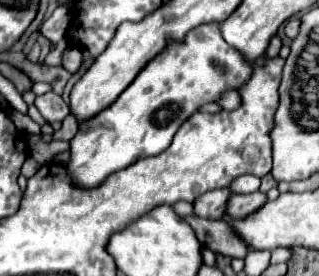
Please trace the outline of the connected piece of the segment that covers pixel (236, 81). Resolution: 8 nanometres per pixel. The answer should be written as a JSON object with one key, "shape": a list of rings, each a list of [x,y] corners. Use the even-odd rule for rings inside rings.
{"shape":[[[219,22],[201,24],[199,28],[193,28],[185,36],[185,40],[167,40],[163,52],[159,52],[137,74],[137,78],[123,90],[123,94],[109,108],[105,108],[99,116],[95,116],[87,124],[79,126],[79,132],[71,140],[71,160],[67,164],[73,180],[83,188],[91,188],[101,184],[111,172],[123,170],[125,166],[129,166],[139,158],[157,156],[171,144],[181,124],[187,118],[191,118],[203,104],[219,102],[223,92],[227,90],[239,90],[243,84],[249,82],[251,74],[253,74],[253,64],[223,40]]]}

